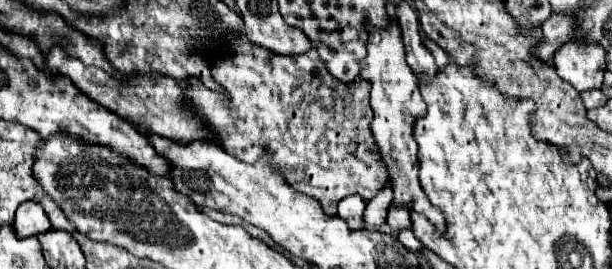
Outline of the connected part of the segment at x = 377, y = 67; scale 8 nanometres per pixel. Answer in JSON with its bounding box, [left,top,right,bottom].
[361,21,445,233]

